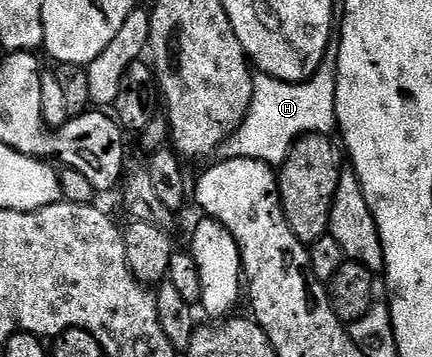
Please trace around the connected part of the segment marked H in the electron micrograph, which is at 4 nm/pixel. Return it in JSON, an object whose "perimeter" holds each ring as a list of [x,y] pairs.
{"perimeter":[[[327,49],[318,73],[301,84],[289,84],[265,74],[255,75],[250,109],[242,119],[242,125],[222,145],[221,155],[226,158],[252,158],[271,166],[280,166],[299,136],[331,135],[338,123],[335,110],[337,58],[337,49]]]}

